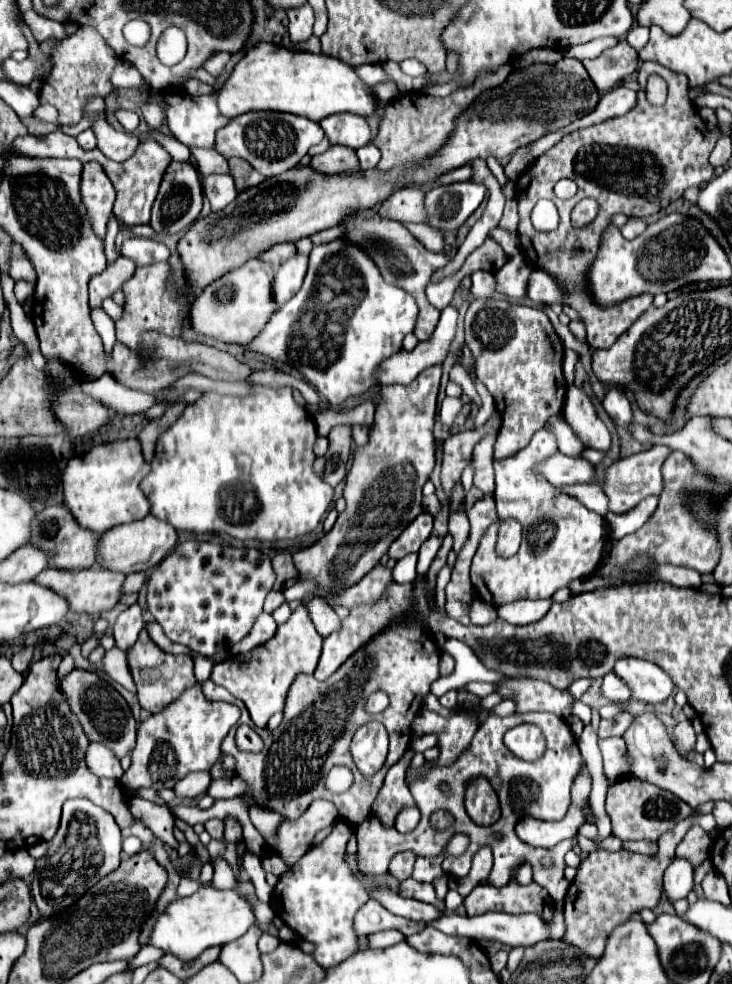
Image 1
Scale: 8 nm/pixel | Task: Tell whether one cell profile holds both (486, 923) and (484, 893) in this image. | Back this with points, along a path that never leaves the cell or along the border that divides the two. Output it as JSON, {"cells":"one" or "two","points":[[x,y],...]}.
{"cells":"two","points":[[467,915],[473,917],[486,914],[487,912],[499,911],[514,915],[537,913],[544,919],[551,919],[555,904]]}

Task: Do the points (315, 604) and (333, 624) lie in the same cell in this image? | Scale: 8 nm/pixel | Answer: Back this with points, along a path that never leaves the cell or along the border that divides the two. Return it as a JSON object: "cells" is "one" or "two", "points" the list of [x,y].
{"cells":"one","points":[[327,611]]}

